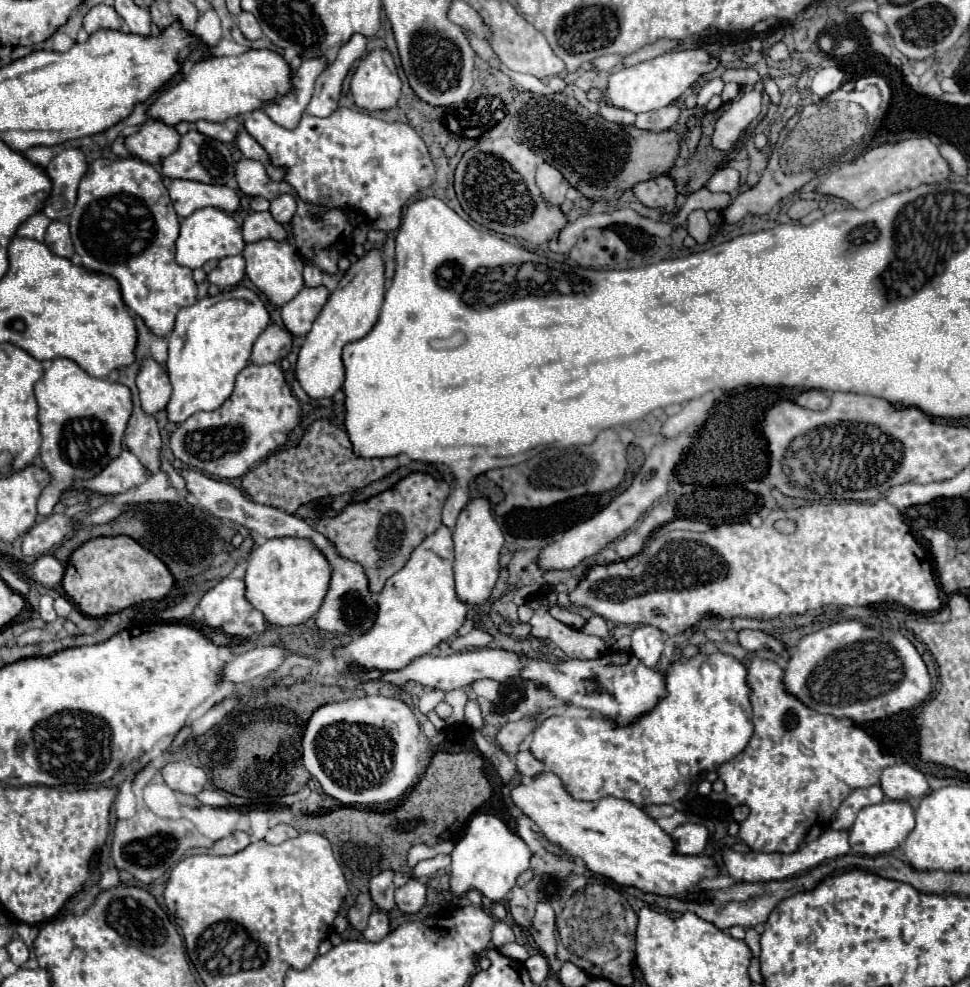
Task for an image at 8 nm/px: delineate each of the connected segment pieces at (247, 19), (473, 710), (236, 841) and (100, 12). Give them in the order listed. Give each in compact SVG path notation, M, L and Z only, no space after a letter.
M245 11L239 13L239 29L245 35L245 39L249 39L249 41L257 41L257 39L263 37L261 27L251 13L245 13Z
M469 701L465 707L465 723L473 729L479 729L483 725L483 717L481 717L481 709L475 701Z
M233 833L233 835L225 837L225 839L215 841L213 853L215 855L233 855L233 853L245 849L249 843L251 843L251 839L249 839L247 833Z
M105 3L101 5L95 5L87 15L85 15L85 21L83 21L83 27L85 31L91 35L99 29L123 29L123 19L117 15L117 11Z

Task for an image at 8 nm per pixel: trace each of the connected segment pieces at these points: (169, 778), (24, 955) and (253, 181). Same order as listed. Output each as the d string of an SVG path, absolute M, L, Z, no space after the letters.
M183 761L165 765L161 769L161 775L173 791L181 791L187 795L197 795L199 791L203 791L203 785L207 781L207 775L203 769L183 763Z
M13 939L13 941L7 945L7 953L9 953L11 961L13 961L17 967L21 967L21 965L29 959L29 949L27 949L27 945L25 945L21 939Z
M241 159L235 165L235 177L239 183L239 189L249 197L265 197L267 201L273 201L279 195L291 193L297 195L291 185L285 181L271 181L267 177L267 169L263 163L253 159Z

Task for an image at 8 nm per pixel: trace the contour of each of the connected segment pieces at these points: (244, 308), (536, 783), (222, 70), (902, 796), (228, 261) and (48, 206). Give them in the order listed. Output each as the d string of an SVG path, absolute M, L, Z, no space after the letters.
M245 287L205 297L191 307L183 307L177 313L175 329L167 337L167 373L173 385L173 393L167 403L167 419L179 425L197 411L215 411L223 405L223 401L231 395L237 373L249 361L255 339L267 325L269 313L263 301L255 291Z
M547 771L535 777L529 785L517 785L511 791L511 797L513 803L541 827L551 843L581 857L587 869L605 875L619 885L629 885L643 893L687 899L693 887L719 875L713 857L677 853L673 839L641 807L627 799L573 799L563 787L563 781Z
M261 49L261 51L245 51L245 53L237 55L237 57L207 57L207 59L203 59L203 61L193 65L193 69L189 71L189 77L183 77L179 83L167 87L155 99L155 103L149 105L147 115L151 119L157 119L157 121L169 125L169 127L175 127L181 121L195 123L199 119L205 119L205 121L225 121L229 117L239 117L243 113L261 109L265 103L283 97L289 89L291 89L289 65L275 51Z
M907 763L887 767L881 775L881 787L889 799L897 799L897 801L925 797L929 791L929 783L925 775Z
M241 255L235 257L225 257L221 259L219 267L215 267L207 281L217 285L217 287L235 287L245 275L245 259Z
M65 147L59 151L51 163L45 167L47 177L51 179L51 195L43 205L43 213L57 221L67 221L71 209L75 207L77 187L87 171L85 153L77 147Z

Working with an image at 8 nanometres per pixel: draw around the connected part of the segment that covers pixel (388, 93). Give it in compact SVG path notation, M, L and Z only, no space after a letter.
M375 49L361 59L351 77L351 95L355 105L365 111L385 111L397 105L401 81L390 51Z

